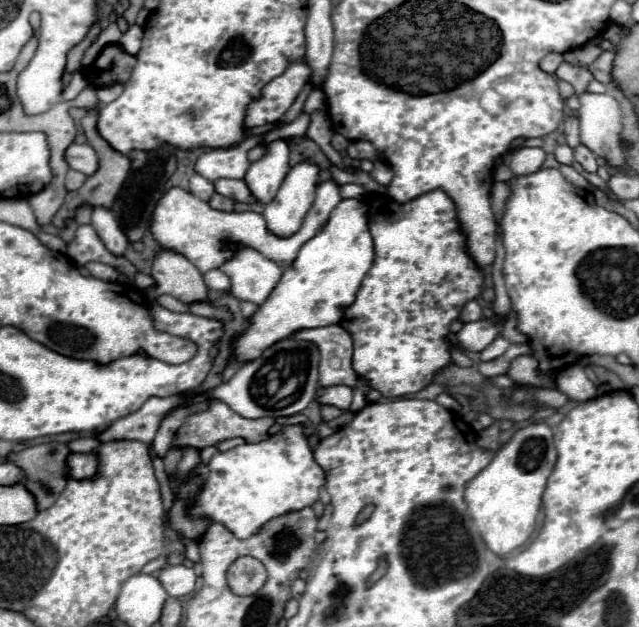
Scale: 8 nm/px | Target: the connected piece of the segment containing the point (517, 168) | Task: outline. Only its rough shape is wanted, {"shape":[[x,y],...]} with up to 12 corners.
{"shape":[[521,147],[511,157],[511,171],[531,175],[543,167],[545,151]]}

